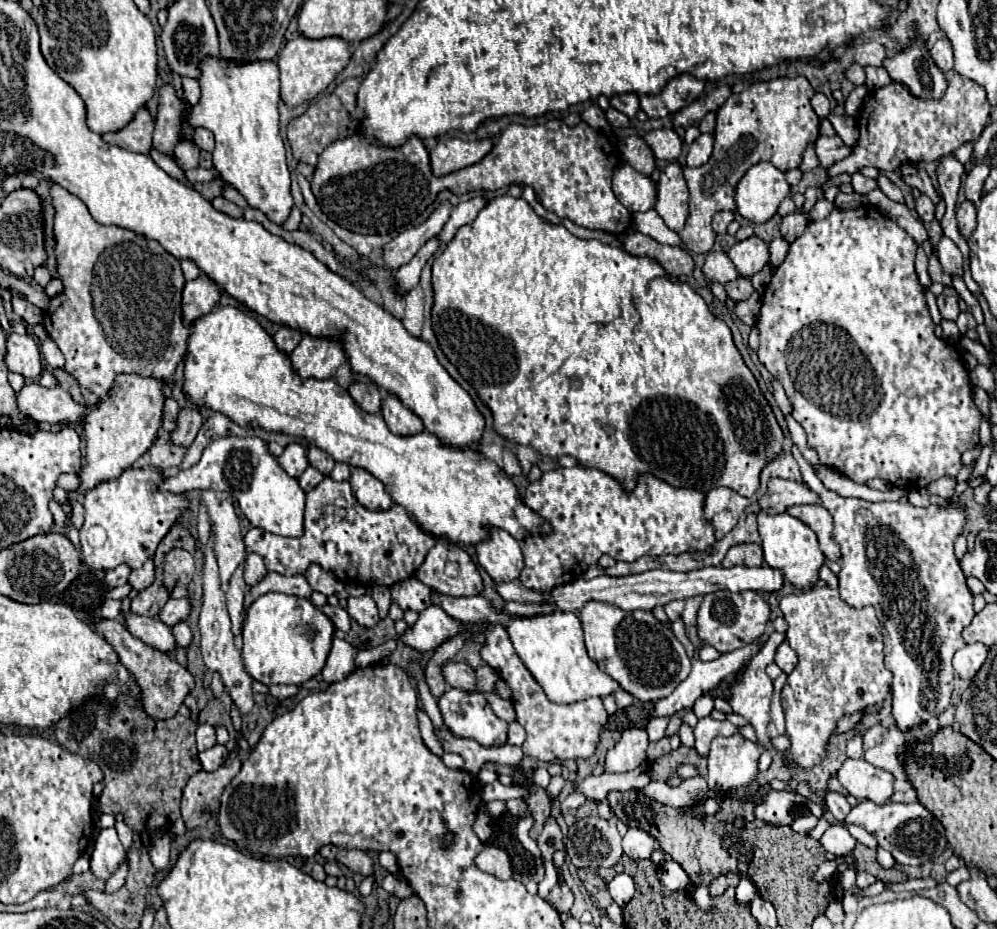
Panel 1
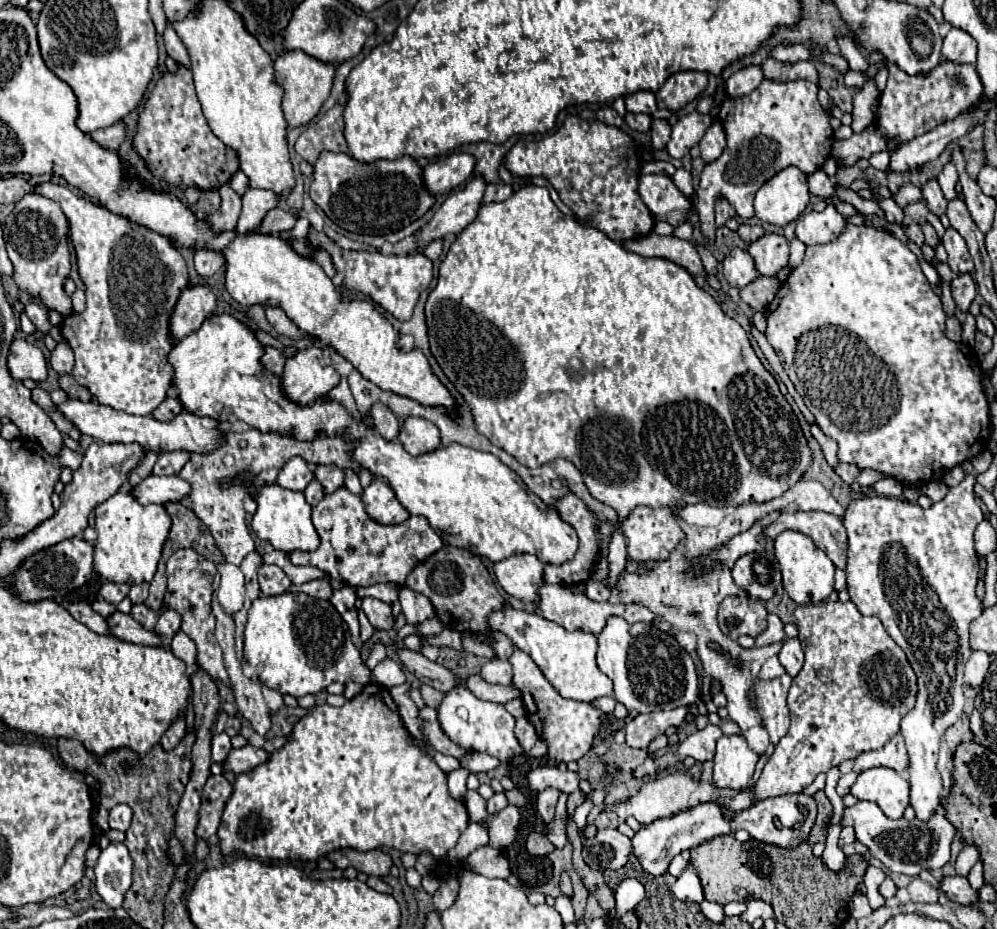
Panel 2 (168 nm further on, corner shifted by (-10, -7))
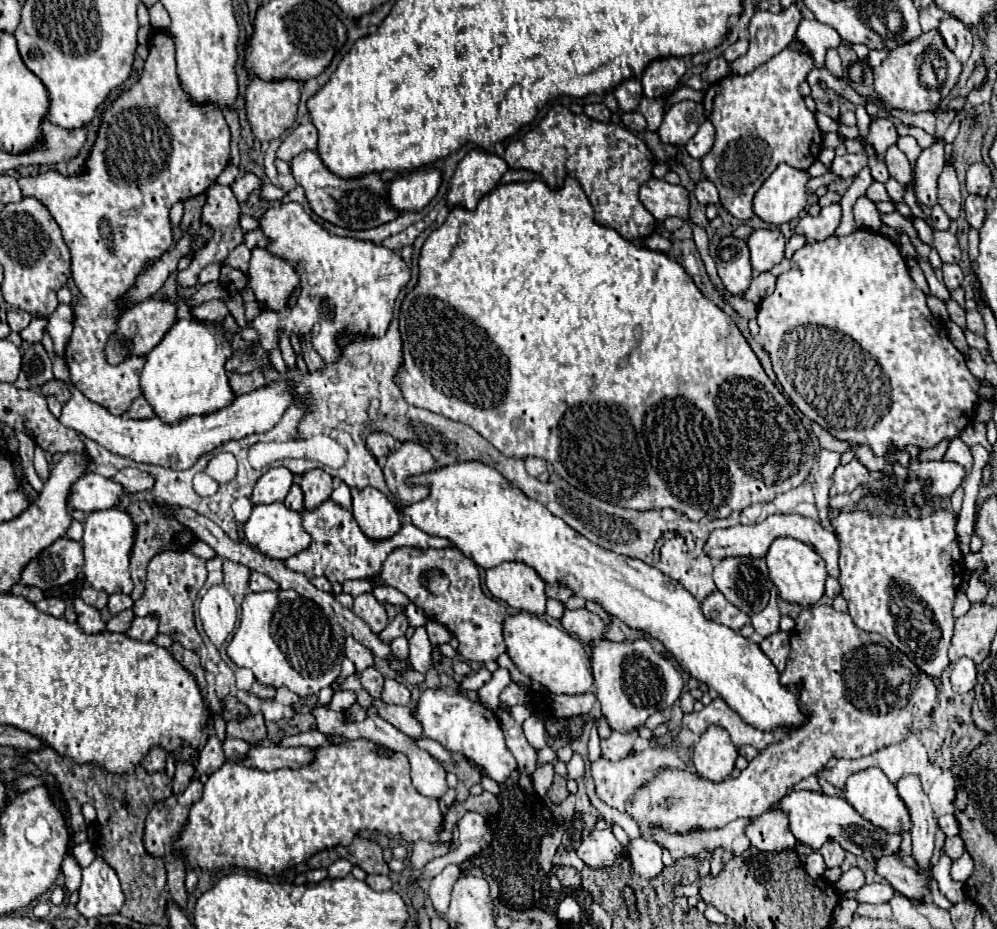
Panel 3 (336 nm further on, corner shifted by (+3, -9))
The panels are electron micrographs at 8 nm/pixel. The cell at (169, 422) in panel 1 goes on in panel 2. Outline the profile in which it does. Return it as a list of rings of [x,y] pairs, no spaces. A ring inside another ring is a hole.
[[[170,396],[170,398],[166,398],[152,414],[154,414],[154,418],[160,420],[160,422],[170,422],[170,420],[174,420],[180,412],[182,412],[182,404],[178,402],[178,398]]]

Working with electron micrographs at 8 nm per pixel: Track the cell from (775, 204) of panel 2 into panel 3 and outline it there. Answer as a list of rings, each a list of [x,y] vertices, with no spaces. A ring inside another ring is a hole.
[[[779,164],[755,194],[755,214],[775,226],[791,222],[807,208],[807,182],[809,174],[805,170]]]

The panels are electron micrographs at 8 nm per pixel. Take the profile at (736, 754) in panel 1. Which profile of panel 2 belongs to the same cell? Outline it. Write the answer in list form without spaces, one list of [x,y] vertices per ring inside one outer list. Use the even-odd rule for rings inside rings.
[[[722,736],[714,756],[714,784],[744,790],[752,780],[756,762],[758,754],[748,748],[742,736]]]

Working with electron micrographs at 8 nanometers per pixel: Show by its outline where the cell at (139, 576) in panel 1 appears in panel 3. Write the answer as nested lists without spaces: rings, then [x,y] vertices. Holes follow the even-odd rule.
[[[111,594],[109,596],[109,604],[107,604],[107,608],[109,608],[109,612],[115,616],[115,614],[119,614],[119,612],[123,612],[123,610],[129,610],[133,606],[133,600],[131,600],[131,596],[127,596],[127,594]]]

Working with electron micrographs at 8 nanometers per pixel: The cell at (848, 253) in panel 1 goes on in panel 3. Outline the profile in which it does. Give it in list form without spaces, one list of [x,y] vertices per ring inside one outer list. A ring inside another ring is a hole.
[[[855,230],[849,236],[829,236],[821,242],[805,244],[801,250],[793,254],[793,268],[777,278],[777,286],[773,294],[765,296],[759,304],[757,322],[761,326],[757,342],[765,348],[773,362],[773,370],[777,374],[777,380],[783,386],[783,392],[791,398],[791,402],[813,422],[817,422],[821,428],[825,428],[831,436],[839,440],[849,440],[853,444],[867,444],[873,448],[877,456],[885,456],[889,446],[895,446],[897,450],[915,444],[921,448],[933,448],[943,438],[957,438],[963,428],[973,420],[975,416],[975,402],[977,392],[981,386],[981,380],[975,378],[965,362],[965,356],[951,344],[947,336],[947,328],[931,314],[931,310],[925,304],[925,294],[917,288],[917,284],[911,280],[907,272],[907,264],[899,252],[899,248],[883,234],[871,232],[871,230]]]

